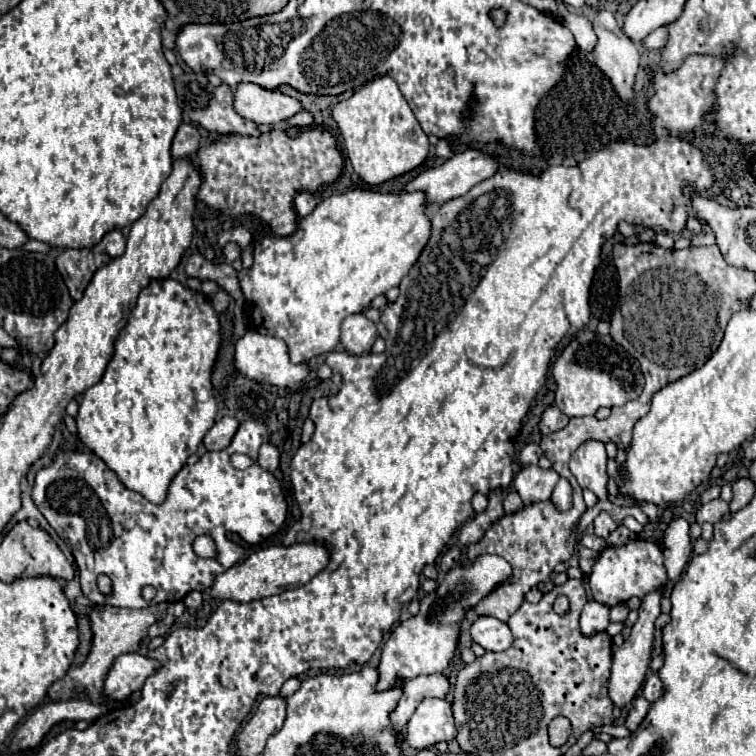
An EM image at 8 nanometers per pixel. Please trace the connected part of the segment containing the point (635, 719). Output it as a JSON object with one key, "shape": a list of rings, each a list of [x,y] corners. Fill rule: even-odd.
{"shape":[[[638,697],[638,699],[634,701],[628,717],[626,717],[626,727],[628,727],[630,731],[634,731],[634,729],[644,721],[648,709],[650,709],[650,703],[648,703],[644,697]]]}

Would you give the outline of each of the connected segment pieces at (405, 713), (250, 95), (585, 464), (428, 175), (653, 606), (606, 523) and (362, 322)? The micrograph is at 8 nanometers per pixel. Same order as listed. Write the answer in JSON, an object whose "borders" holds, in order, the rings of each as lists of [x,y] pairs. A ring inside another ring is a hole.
{"borders":[[[[442,673],[422,675],[422,677],[414,677],[414,679],[406,681],[402,699],[400,699],[398,707],[394,709],[394,713],[390,715],[392,717],[392,731],[394,733],[404,731],[408,719],[412,717],[414,709],[418,707],[418,703],[424,697],[446,697],[448,691],[450,691],[450,681]]],[[[240,83],[236,87],[236,111],[256,125],[272,125],[294,117],[302,111],[302,103],[292,95],[284,95],[280,89]]],[[[586,441],[572,453],[572,475],[582,489],[594,491],[598,499],[608,499],[606,463],[606,449],[600,441]]],[[[466,149],[462,153],[456,153],[448,161],[444,161],[440,167],[434,167],[434,169],[428,169],[428,171],[420,173],[414,181],[410,181],[406,185],[404,191],[424,191],[428,203],[446,203],[454,197],[466,195],[474,185],[492,177],[500,167],[502,167],[502,163],[492,153],[478,151],[478,149]]],[[[658,587],[650,593],[646,593],[646,597],[642,597],[640,603],[640,617],[632,627],[630,637],[616,649],[614,653],[614,661],[612,661],[612,669],[610,669],[610,681],[608,681],[608,695],[612,699],[612,703],[616,707],[626,707],[636,693],[640,691],[648,665],[650,665],[650,647],[652,647],[652,639],[654,639],[654,621],[660,615],[660,599],[664,595],[664,587]]],[[[600,513],[596,519],[594,519],[594,535],[602,537],[602,539],[608,539],[608,535],[618,527],[618,523],[614,523],[614,519],[608,515],[608,513]]],[[[354,313],[342,321],[340,343],[352,355],[370,353],[374,341],[378,339],[376,325],[364,317],[364,313]]]]}

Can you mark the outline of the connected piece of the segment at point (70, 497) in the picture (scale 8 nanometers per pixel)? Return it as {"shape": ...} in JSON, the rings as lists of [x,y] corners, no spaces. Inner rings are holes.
{"shape":[[[244,421],[234,441],[222,449],[222,451],[206,451],[194,465],[184,465],[170,481],[168,495],[164,503],[150,503],[146,497],[142,497],[136,491],[130,491],[122,485],[118,475],[96,455],[96,453],[66,453],[58,455],[56,461],[50,467],[44,467],[36,473],[36,483],[32,489],[32,499],[40,513],[48,519],[48,523],[56,529],[56,533],[66,541],[66,545],[76,549],[76,565],[80,573],[80,587],[82,593],[96,605],[114,605],[114,607],[132,607],[132,609],[144,609],[150,603],[156,605],[160,601],[182,601],[190,591],[206,591],[214,577],[230,569],[240,557],[240,547],[230,539],[230,533],[237,533],[246,543],[258,545],[263,543],[270,535],[274,535],[286,519],[286,499],[282,495],[278,479],[264,471],[256,459],[260,445],[268,441],[268,431],[264,425],[256,421]],[[232,453],[244,453],[254,463],[238,471],[230,463]],[[198,535],[210,535],[216,543],[216,557],[214,559],[202,559],[194,553],[192,541]],[[98,575],[108,575],[112,581],[112,593],[102,595],[98,591],[96,579]],[[152,585],[158,591],[158,597],[152,601],[144,601],[142,587]]]}

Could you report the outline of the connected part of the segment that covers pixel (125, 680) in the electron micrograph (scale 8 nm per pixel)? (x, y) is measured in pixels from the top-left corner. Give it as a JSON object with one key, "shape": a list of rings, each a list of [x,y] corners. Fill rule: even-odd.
{"shape":[[[126,653],[116,659],[114,667],[106,677],[104,693],[110,701],[122,701],[132,693],[140,691],[144,681],[160,669],[156,659],[150,659],[142,653]]]}

